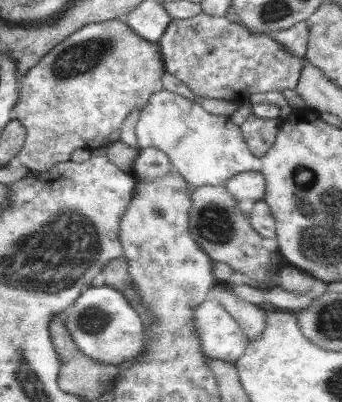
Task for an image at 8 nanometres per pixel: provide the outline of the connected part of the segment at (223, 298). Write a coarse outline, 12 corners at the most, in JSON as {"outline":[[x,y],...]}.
{"outline":[[222,283],[211,295],[250,340],[264,333],[268,307],[236,297]]}

